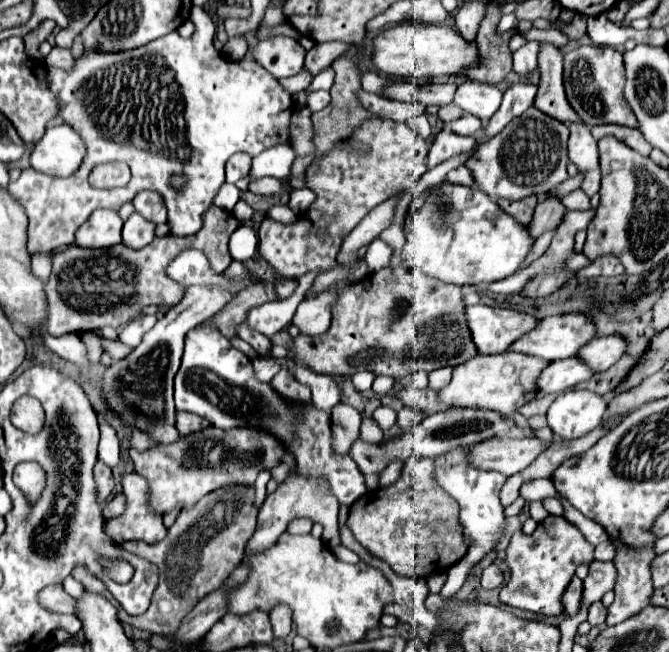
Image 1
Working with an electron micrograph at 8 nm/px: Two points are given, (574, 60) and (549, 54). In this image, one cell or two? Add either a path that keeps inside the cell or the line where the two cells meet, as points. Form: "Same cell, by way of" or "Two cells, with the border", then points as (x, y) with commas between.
Two cells, with the border (566, 50), (563, 57), (563, 85), (566, 98), (570, 106), (580, 117), (581, 122)

